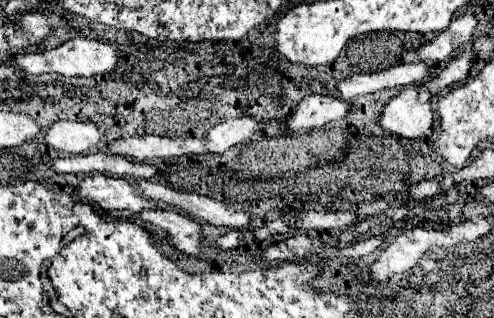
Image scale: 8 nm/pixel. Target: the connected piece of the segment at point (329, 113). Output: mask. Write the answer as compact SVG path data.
M310 95L288 117L288 127L292 131L318 129L330 121L346 117L354 107L334 95Z

